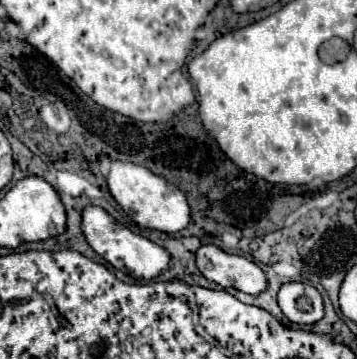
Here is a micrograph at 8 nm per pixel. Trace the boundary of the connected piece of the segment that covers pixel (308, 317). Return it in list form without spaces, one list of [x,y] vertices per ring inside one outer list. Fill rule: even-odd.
[[[286,283],[278,293],[282,313],[296,325],[314,325],[324,317],[324,303],[318,289],[304,283]]]

